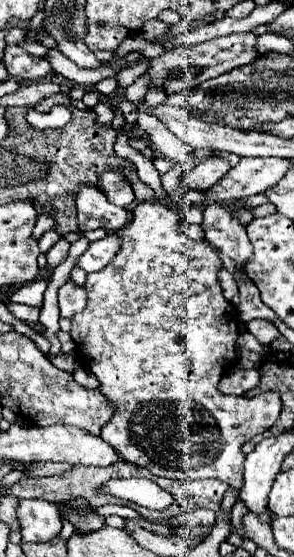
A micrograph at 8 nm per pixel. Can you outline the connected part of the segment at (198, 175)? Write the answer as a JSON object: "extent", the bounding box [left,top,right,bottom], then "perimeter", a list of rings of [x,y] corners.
{"extent":[182,157,230,191],"perimeter":[[[210,157],[200,161],[192,171],[188,171],[182,177],[182,189],[184,191],[196,191],[212,187],[216,181],[220,181],[230,171],[230,163],[224,157]]]}

